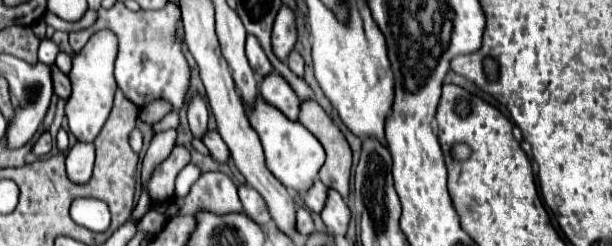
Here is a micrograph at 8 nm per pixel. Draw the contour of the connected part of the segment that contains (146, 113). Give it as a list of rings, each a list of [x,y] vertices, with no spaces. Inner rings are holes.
[[[156,100],[156,102],[152,102],[152,104],[148,104],[148,106],[142,108],[140,118],[142,118],[144,122],[156,124],[156,122],[162,120],[168,112],[170,112],[170,104],[168,104],[168,102],[162,102],[162,100]]]

